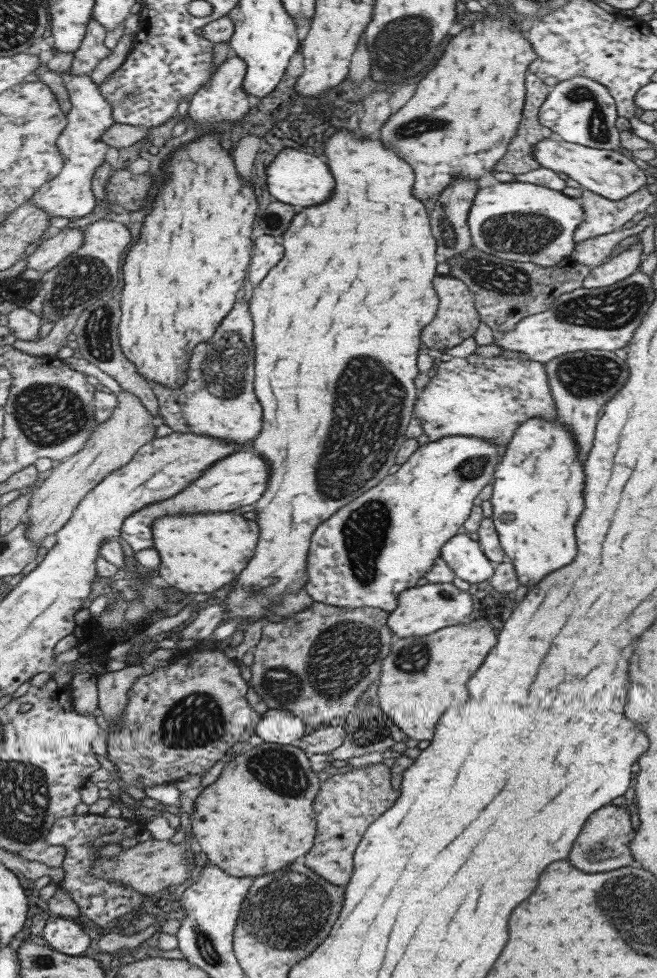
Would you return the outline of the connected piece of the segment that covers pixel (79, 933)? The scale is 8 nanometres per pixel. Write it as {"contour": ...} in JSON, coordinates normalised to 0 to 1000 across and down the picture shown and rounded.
{"contour":[[[90,937],[75,938],[64,951],[73,969],[102,978],[126,975],[137,965],[134,956],[119,944]]]}

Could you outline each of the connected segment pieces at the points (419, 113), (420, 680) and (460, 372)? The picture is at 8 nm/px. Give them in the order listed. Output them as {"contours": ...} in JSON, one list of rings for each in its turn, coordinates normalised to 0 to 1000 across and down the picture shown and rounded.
{"contours":[[[[726,20],[717,29],[693,35],[677,45],[662,70],[647,76],[629,97],[600,117],[594,117],[577,133],[577,143],[586,151],[616,165],[632,178],[626,192],[629,202],[665,202],[668,196],[689,184],[729,184],[750,176],[756,164],[769,157],[775,143],[784,139],[798,104],[798,78],[805,64],[817,58],[805,41],[793,33],[769,31],[775,20]]],[[[735,632],[714,638],[677,640],[644,652],[604,654],[580,679],[580,691],[574,699],[577,724],[626,761],[656,757],[668,730],[680,722],[714,716],[708,697],[729,683],[750,658],[753,648],[744,636]]],[[[714,362],[708,366],[686,366],[683,370],[664,370],[654,387],[630,410],[629,426],[641,428],[641,439],[651,452],[677,448],[677,446],[720,446],[741,450],[766,460],[784,438],[805,427],[826,427],[833,431],[845,429],[846,418],[833,394],[828,372],[804,366],[763,366],[747,364],[735,366],[726,362]]]]}

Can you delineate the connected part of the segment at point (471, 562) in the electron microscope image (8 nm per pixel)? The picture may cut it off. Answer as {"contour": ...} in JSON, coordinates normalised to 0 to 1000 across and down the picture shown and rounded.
{"contour":[[[711,545],[683,550],[670,559],[668,571],[680,576],[696,591],[714,597],[729,596],[734,600],[738,600],[753,580],[732,564],[728,554],[711,549]]]}

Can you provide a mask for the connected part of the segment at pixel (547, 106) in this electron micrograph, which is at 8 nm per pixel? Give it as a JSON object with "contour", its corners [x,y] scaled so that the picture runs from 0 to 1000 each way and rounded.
{"contour":[[[890,78],[848,83],[819,110],[822,127],[851,137],[857,144],[912,153],[939,153],[956,160],[957,154],[942,148],[942,135],[935,129],[938,119],[936,103],[924,90]]]}

